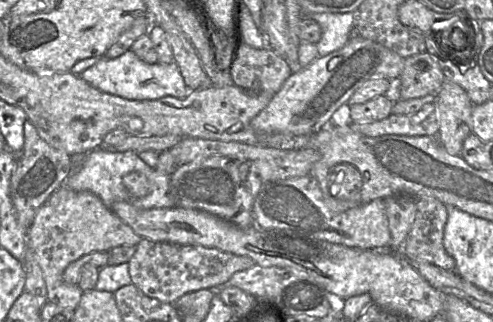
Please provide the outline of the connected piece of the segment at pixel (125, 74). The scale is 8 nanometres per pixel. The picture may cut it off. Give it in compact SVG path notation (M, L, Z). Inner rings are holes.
M131 50L113 59L100 57L93 66L82 71L79 77L102 92L128 100L155 100L165 96L183 98L191 92L175 62L148 64Z

